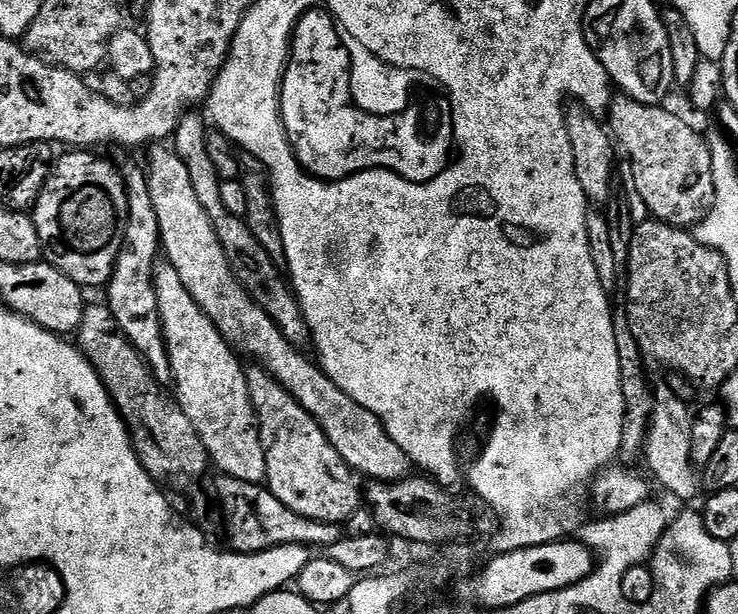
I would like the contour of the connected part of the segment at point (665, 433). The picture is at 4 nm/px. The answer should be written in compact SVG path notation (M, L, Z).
M668 388L655 389L654 407L650 412L647 435L644 438L643 459L648 459L651 479L661 484L672 496L680 500L692 500L702 492L702 476L694 463L690 433L690 408L683 404Z

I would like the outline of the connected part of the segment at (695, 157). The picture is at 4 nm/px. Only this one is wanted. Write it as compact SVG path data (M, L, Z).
M616 94L612 100L612 105L608 108L608 120L606 119L606 127L614 141L615 147L624 151L624 156L628 159L628 164L632 167L632 184L634 187L635 195L640 196L641 202L648 208L649 213L655 219L661 220L664 224L671 224L674 228L683 228L685 230L691 229L697 224L704 221L704 213L710 210L710 206L714 202L714 174L712 173L712 150L709 141L703 140L686 121L680 116L671 116L667 112L667 107L657 106L654 104L643 104L634 98L623 94Z

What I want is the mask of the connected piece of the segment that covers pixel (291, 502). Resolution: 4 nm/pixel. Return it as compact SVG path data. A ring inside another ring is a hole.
M252 366L252 369L247 369L246 375L266 458L266 487L272 491L274 498L278 498L278 502L290 506L294 514L343 525L362 506L362 488L356 485L357 477L352 469L340 457L338 450L330 446L318 422L302 410L296 399L269 372Z

